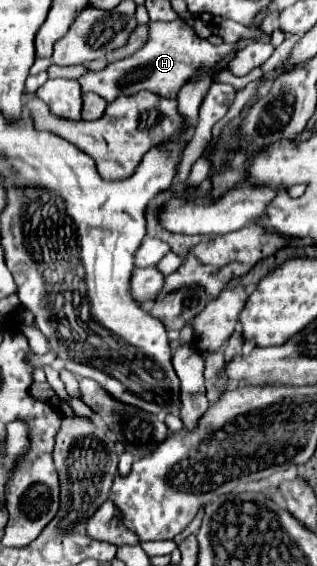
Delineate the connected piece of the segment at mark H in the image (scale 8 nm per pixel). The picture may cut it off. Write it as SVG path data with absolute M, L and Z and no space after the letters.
M183 20L173 22L149 22L149 38L141 50L133 56L123 58L119 62L107 64L101 72L87 72L79 78L83 92L95 92L107 102L113 102L119 96L137 94L139 90L149 90L161 98L177 98L179 90L201 70L213 70L231 50L242 49L253 38L245 38L234 44L223 43L218 46L209 44L207 40L199 38Z

